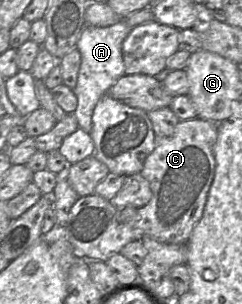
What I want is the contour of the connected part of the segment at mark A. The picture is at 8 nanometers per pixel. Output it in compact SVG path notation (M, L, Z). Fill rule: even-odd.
M123 20L108 26L94 27L86 25L76 45L81 55L81 65L77 84L73 92L77 97L77 108L74 117L81 129L90 133L92 130L92 114L99 99L125 75L125 66L122 54L122 43L133 27Z

